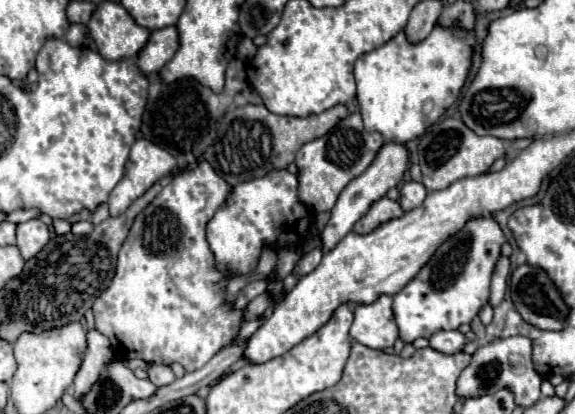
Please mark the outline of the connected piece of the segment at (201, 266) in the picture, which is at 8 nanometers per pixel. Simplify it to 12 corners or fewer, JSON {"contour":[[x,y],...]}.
{"contour":[[202,161],[136,215],[92,305],[116,359],[204,367],[244,325]]}

